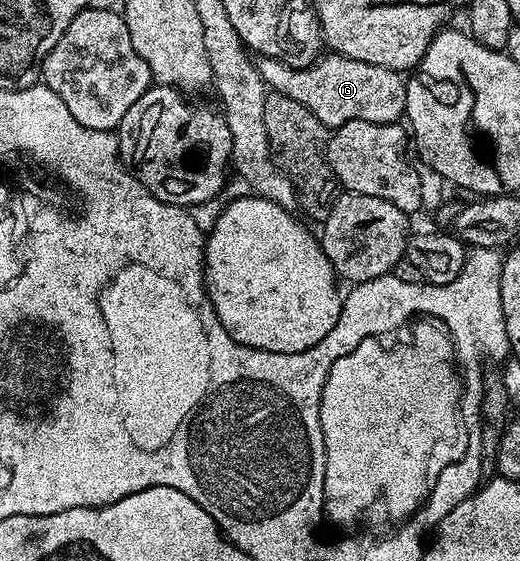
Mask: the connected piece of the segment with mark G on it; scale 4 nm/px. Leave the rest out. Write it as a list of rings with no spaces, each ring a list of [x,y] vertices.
[[[323,54],[315,63],[304,68],[294,68],[268,56],[259,56],[257,65],[261,78],[271,92],[280,92],[285,98],[293,98],[293,102],[301,102],[301,106],[305,106],[305,110],[309,110],[315,115],[329,130],[340,128],[345,126],[345,122],[354,120],[397,124],[404,119],[407,111],[406,79],[400,73],[389,70],[385,66],[373,66],[373,62],[361,62],[357,58],[338,54]]]

